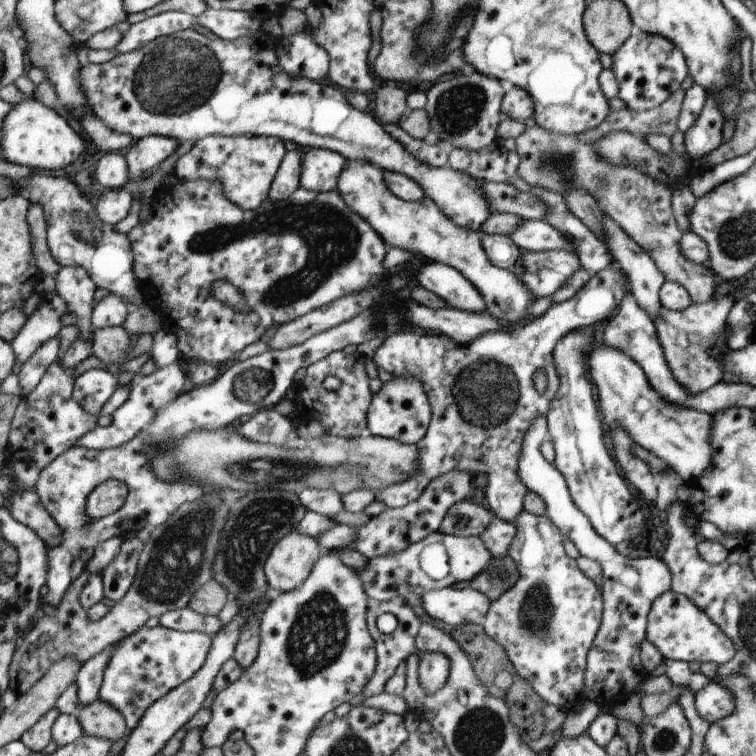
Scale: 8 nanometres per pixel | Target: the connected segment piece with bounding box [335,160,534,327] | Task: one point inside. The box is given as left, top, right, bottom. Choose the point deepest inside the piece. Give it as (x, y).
(421, 227)

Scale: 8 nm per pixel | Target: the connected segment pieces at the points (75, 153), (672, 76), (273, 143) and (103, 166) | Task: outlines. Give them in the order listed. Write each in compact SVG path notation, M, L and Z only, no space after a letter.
M33 96L16 104L3 124L3 156L8 162L21 164L29 168L45 170L59 170L75 162L88 150L90 142L83 142L79 132L69 124L65 116L61 116L57 110L45 106Z
M637 34L629 38L617 51L610 55L611 72L617 82L617 98L624 102L625 108L643 112L655 108L667 100L673 91L688 75L684 53L664 36Z
M207 135L196 140L189 152L178 158L174 174L183 181L219 180L223 196L245 210L259 207L271 190L277 168L287 151L275 137Z
M124 152L105 153L93 172L97 183L105 188L119 189L132 181Z

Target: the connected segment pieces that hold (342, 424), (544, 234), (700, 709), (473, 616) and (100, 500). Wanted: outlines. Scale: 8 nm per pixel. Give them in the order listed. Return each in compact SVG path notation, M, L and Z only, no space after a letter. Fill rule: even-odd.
M336 350L306 368L305 376L300 381L301 391L296 396L305 406L305 410L309 410L313 418L323 427L325 435L359 437L365 434L366 412L372 398L367 381L365 368L357 359L357 355ZM327 376L333 376L340 381L340 386L336 390L326 390L321 386Z
M522 219L521 225L506 236L515 243L517 248L521 247L521 250L527 250L527 252L564 250L575 254L575 246L567 242L565 236L561 236L545 221Z
M717 680L708 682L705 688L694 692L696 712L709 724L729 716L735 708L733 696L729 690L717 683Z
M445 587L421 593L421 609L426 618L435 618L435 620L439 620L439 622L449 626L481 625L491 604L492 602L483 593L473 590L471 587L461 589Z
M109 479L101 483L89 495L87 516L93 519L103 519L117 512L119 508L123 508L127 494L129 494L129 488L121 480Z

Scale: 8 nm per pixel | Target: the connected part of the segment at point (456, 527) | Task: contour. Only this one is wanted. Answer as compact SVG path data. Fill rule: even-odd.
M468 499L449 508L439 531L441 534L453 534L453 536L479 536L483 530L489 528L487 524L493 517L494 515L481 503L477 504Z

